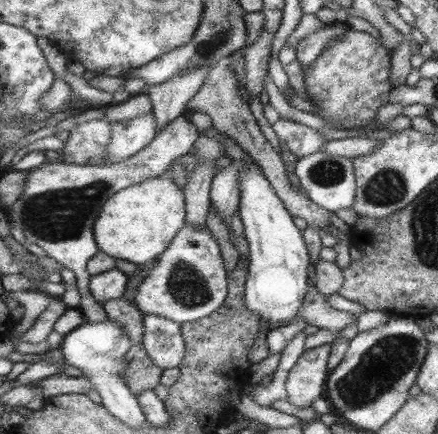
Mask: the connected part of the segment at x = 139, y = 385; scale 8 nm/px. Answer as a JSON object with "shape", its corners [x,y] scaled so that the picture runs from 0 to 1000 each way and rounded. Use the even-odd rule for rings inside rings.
{"shape":[[[338,818],[306,823],[288,839],[283,848],[283,878],[292,887],[292,896],[306,906],[349,896],[363,882],[363,866],[370,862],[370,850],[347,836],[347,827]]]}

